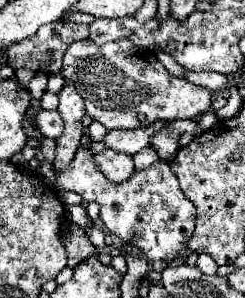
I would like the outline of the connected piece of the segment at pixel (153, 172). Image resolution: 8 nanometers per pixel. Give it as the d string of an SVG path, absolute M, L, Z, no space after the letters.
M84 134L74 160L68 164L66 170L56 172L56 188L76 192L86 202L98 202L100 220L104 222L104 226L122 242L128 242L144 250L144 256L148 260L174 262L186 250L188 236L192 236L194 232L196 208L180 190L178 180L168 162L158 160L146 170L134 172L128 180L116 184L108 180L104 174L100 174L94 154L88 150L90 144L92 138Z

